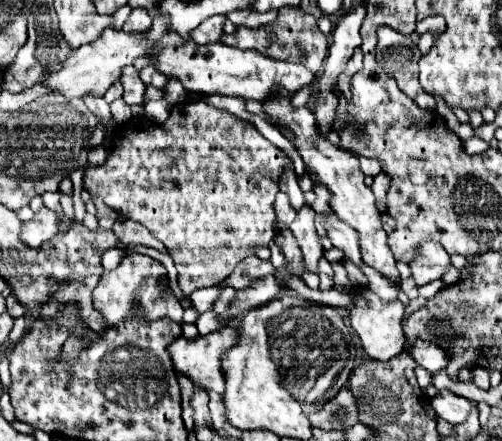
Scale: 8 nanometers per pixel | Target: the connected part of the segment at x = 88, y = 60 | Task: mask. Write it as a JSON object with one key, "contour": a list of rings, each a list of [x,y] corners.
{"contour":[[[153,18],[151,30],[147,30],[143,34],[127,34],[123,30],[105,28],[93,42],[75,50],[75,54],[69,54],[69,58],[63,62],[61,70],[43,74],[39,84],[49,88],[51,92],[61,92],[67,100],[81,98],[85,94],[103,96],[105,90],[119,78],[119,74],[125,66],[133,64],[135,58],[141,58],[145,54],[151,54],[151,50],[155,50],[155,42],[159,42],[159,38],[163,34],[167,34],[163,30],[163,18]]]}

